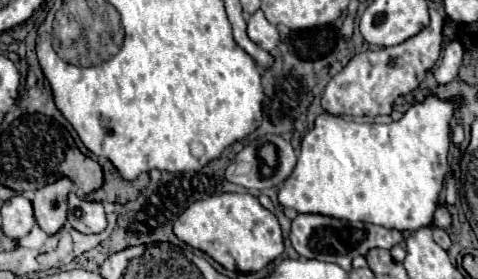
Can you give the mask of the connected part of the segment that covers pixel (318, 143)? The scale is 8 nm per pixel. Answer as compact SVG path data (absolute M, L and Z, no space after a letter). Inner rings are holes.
M428 95L410 105L400 121L388 125L378 123L352 123L342 117L320 113L314 127L304 135L298 163L278 193L278 201L286 211L294 213L320 213L336 219L364 221L388 229L414 231L432 223L438 195L444 187L448 173L448 147L450 147L450 121L454 111L462 105L462 97L440 99Z

